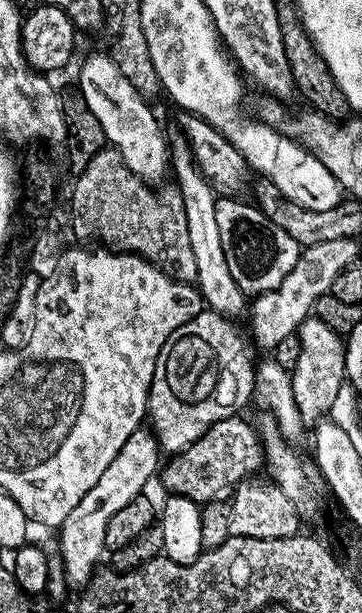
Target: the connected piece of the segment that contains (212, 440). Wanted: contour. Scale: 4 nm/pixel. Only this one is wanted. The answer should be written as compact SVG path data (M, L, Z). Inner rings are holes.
M236 416L217 420L217 424L193 440L189 448L170 455L162 467L161 478L163 474L163 486L168 490L168 495L188 498L196 504L206 504L222 499L226 490L227 493L234 491L244 478L258 475L264 466L265 455L260 431L256 427L254 430L243 416Z

